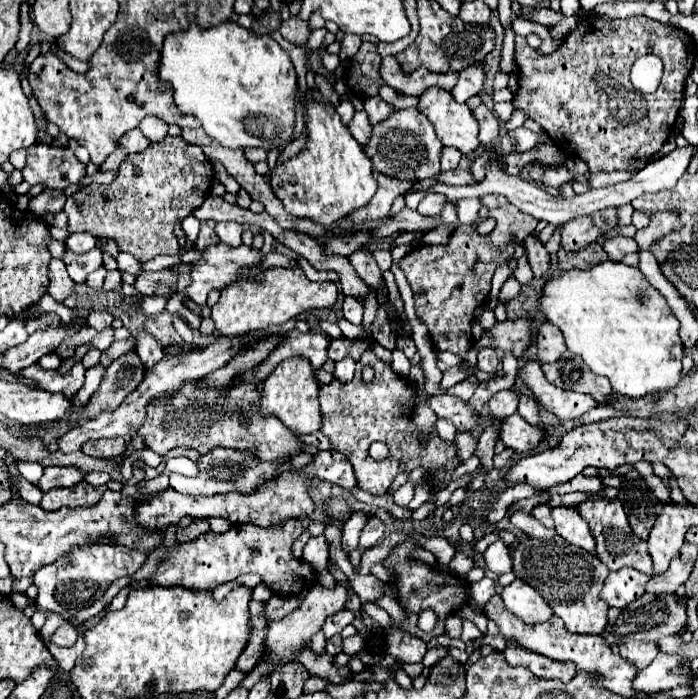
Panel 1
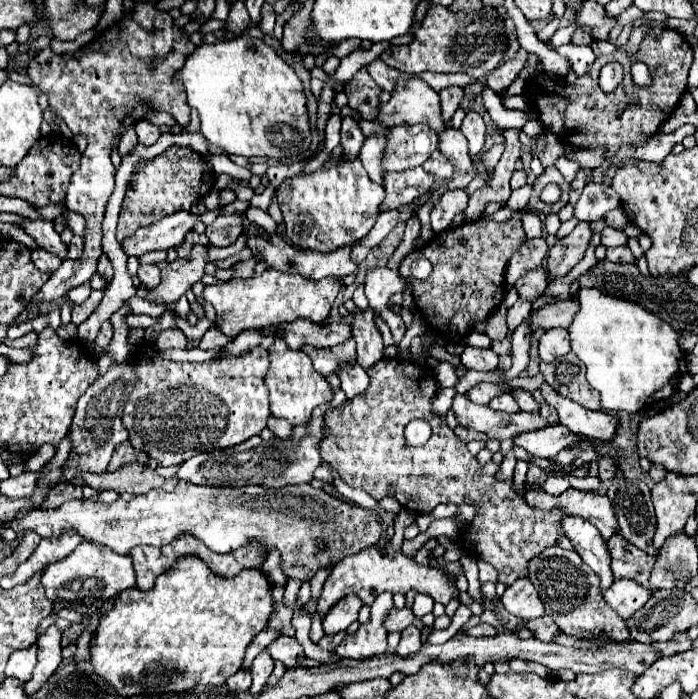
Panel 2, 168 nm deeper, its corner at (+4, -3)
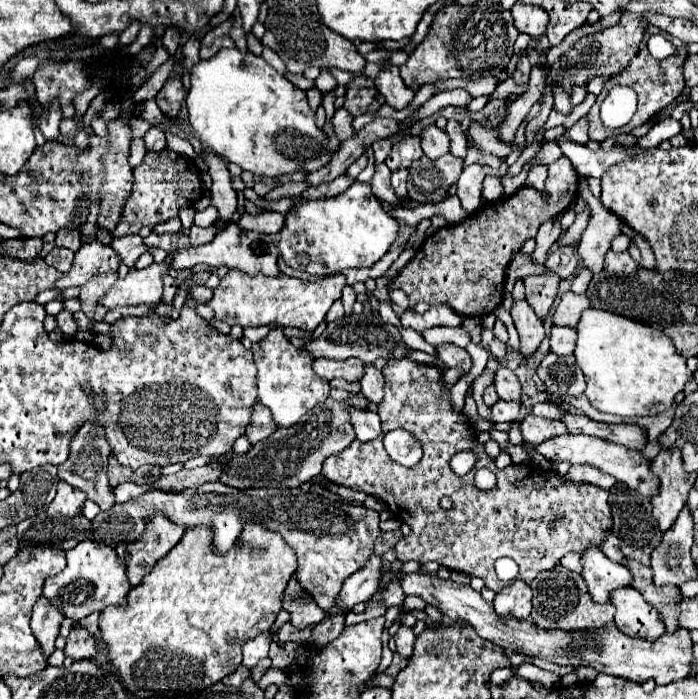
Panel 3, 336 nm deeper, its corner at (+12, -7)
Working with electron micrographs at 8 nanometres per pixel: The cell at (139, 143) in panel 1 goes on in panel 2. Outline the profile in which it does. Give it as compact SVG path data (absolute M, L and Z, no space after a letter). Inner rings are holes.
M140 121L140 123L136 123L136 133L138 133L138 141L142 143L142 145L154 145L156 141L158 141L158 137L162 135L162 131L160 131L160 127L156 127L156 125L150 125L148 121Z

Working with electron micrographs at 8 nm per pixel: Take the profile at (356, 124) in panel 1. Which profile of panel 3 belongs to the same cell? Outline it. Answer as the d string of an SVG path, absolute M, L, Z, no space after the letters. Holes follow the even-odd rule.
M376 163L376 173L370 181L370 187L372 187L372 193L384 201L384 203L396 203L400 205L400 201L396 199L392 187L390 187L390 171L386 167L386 163Z

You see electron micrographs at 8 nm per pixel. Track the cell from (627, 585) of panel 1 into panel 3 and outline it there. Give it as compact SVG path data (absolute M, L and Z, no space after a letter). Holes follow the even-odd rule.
M620 587L610 593L610 603L616 607L614 623L622 633L644 639L658 639L664 633L664 623L658 619L656 609L644 601L640 591Z

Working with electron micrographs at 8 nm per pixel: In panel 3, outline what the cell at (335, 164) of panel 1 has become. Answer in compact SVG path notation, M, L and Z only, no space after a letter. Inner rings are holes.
M354 181L344 193L326 199L300 199L286 215L280 231L278 249L286 265L316 273L334 275L346 267L370 267L394 243L398 233L396 219L372 195L368 183Z

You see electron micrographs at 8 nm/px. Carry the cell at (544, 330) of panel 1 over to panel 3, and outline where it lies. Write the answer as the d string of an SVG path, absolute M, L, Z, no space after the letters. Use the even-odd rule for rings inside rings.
M552 327L550 351L556 355L572 355L576 343L576 331L570 327Z

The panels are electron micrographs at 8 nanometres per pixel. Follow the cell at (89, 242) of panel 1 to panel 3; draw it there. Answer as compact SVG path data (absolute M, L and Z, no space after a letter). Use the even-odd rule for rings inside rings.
M54 247L46 257L44 261L52 267L56 267L58 271L62 273L68 273L70 267L72 267L72 259L74 259L74 251L66 249L66 247Z

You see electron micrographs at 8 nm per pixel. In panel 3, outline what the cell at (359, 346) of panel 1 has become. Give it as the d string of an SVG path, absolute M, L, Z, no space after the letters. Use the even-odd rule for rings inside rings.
M348 405L348 413L350 413L352 427L356 431L358 441L372 441L378 435L382 435L378 413L372 413L368 409L356 409L352 405Z

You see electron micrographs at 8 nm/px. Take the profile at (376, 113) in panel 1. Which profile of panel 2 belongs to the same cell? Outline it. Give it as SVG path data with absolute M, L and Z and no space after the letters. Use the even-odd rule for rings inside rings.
M404 73L400 81L396 81L392 99L380 107L378 121L388 127L402 123L426 123L436 133L442 133L446 129L440 115L438 93L432 91L432 87L428 87L428 83L420 77L412 77L408 73Z

